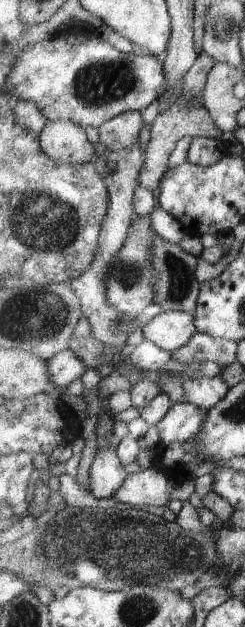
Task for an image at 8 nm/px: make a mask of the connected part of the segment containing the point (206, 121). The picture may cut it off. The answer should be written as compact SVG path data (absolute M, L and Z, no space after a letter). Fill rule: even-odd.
M203 52L198 56L193 68L187 72L183 78L182 91L176 98L176 101L163 113L157 113L152 123L152 137L146 148L146 161L140 172L141 186L149 190L155 190L163 178L163 174L167 173L167 162L171 152L175 150L177 142L185 136L189 138L195 137L211 137L221 139L223 131L215 124L210 112L206 109L203 102L205 85L208 81L210 70L216 65L215 59L212 59L207 53Z

